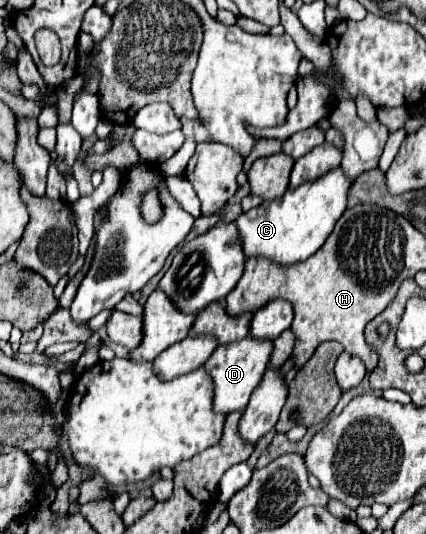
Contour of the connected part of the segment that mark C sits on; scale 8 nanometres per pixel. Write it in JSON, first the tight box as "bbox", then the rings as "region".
{"bbox":[236,167,352,265],"region":[[[336,167],[316,181],[308,181],[296,189],[288,189],[280,199],[264,201],[262,205],[250,209],[236,219],[244,243],[244,253],[248,257],[262,255],[282,265],[308,259],[324,245],[334,229],[334,223],[344,215],[350,185],[352,179],[348,179],[342,169]]]}

